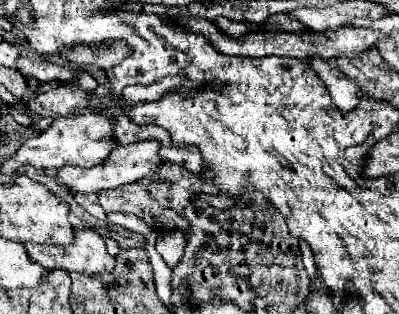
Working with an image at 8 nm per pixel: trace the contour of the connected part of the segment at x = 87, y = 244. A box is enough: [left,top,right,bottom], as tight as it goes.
[25,229,115,277]

